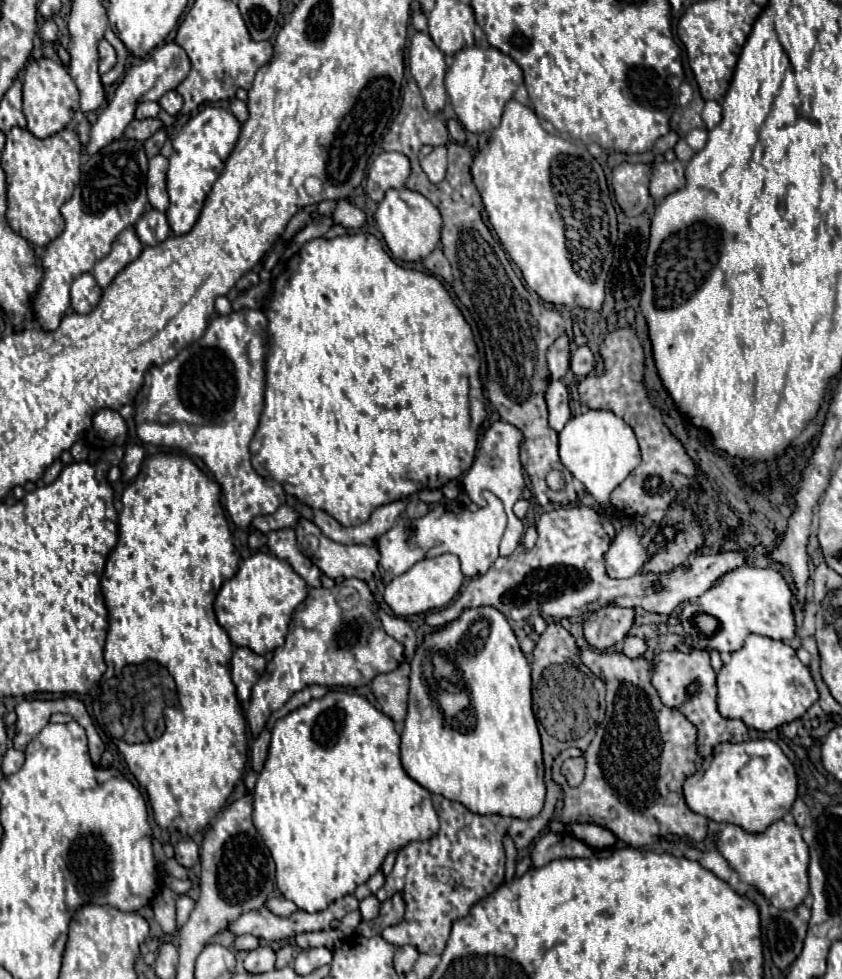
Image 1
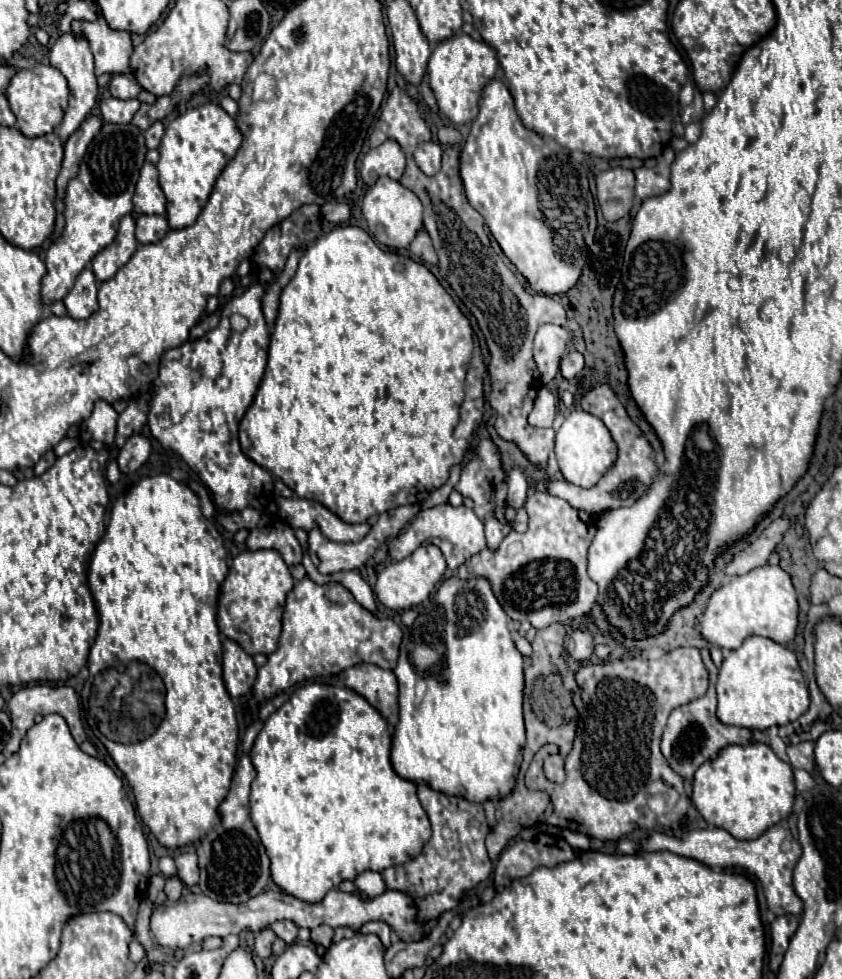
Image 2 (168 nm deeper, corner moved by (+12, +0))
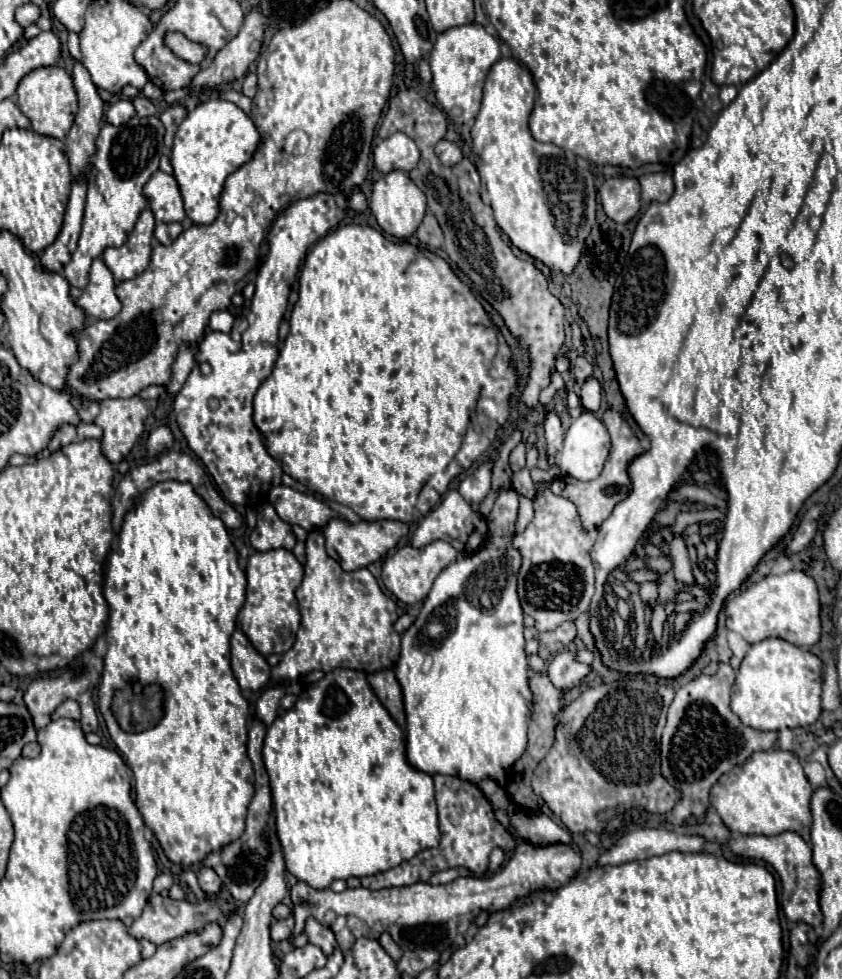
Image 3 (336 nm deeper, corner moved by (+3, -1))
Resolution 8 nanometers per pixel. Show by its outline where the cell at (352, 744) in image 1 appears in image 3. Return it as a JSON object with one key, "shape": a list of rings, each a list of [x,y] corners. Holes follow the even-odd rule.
{"shape":[[[334,669],[326,673],[318,683],[310,685],[306,691],[300,693],[298,701],[292,709],[288,709],[284,715],[276,717],[274,723],[268,729],[268,735],[264,739],[264,765],[270,775],[270,789],[272,789],[272,803],[274,803],[274,821],[276,821],[276,833],[284,847],[286,857],[286,869],[300,881],[306,881],[314,889],[326,889],[334,879],[348,879],[348,877],[366,877],[376,875],[382,871],[388,871],[392,867],[398,867],[402,861],[412,859],[418,851],[436,847],[440,843],[440,831],[438,831],[438,813],[436,813],[436,801],[434,801],[434,781],[431,775],[424,771],[416,771],[408,759],[406,759],[406,735],[396,725],[396,721],[388,715],[388,711],[382,707],[382,703],[376,699],[372,687],[368,685],[364,671],[354,669]]]}

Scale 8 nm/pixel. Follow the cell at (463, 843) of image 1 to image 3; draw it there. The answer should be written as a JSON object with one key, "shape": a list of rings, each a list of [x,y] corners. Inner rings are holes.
{"shape":[[[436,775],[434,785],[436,785],[438,819],[440,819],[440,831],[442,831],[440,845],[436,849],[424,849],[416,853],[410,861],[404,861],[402,865],[390,871],[384,871],[372,877],[362,877],[360,881],[366,889],[376,891],[376,889],[388,889],[388,887],[414,885],[418,881],[430,879],[432,873],[438,873],[450,867],[462,867],[462,865],[466,865],[476,877],[482,877],[488,867],[488,855],[492,853],[492,849],[500,847],[504,853],[514,851],[516,839],[496,821],[494,809],[490,801],[484,797],[484,793],[480,791],[480,787],[452,775]]]}

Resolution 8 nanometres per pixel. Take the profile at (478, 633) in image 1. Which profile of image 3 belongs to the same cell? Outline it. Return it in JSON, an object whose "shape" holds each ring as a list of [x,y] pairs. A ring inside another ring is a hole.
{"shape":[[[508,489],[508,491],[502,491],[490,511],[490,515],[486,517],[488,521],[488,543],[484,543],[484,547],[480,547],[480,551],[474,551],[472,555],[464,555],[460,557],[458,561],[450,563],[434,581],[434,587],[432,591],[428,593],[424,605],[422,605],[422,611],[420,615],[416,617],[414,623],[428,623],[428,619],[438,619],[438,623],[442,623],[444,627],[444,633],[440,635],[440,639],[434,643],[432,647],[432,659],[434,659],[434,665],[428,673],[422,673],[422,661],[424,661],[424,649],[422,649],[422,643],[404,643],[404,633],[400,635],[402,637],[402,653],[400,653],[400,661],[394,669],[396,673],[396,679],[402,687],[402,699],[404,699],[404,709],[406,709],[406,741],[408,741],[408,749],[406,749],[406,755],[408,755],[408,761],[412,767],[424,771],[424,773],[430,773],[430,775],[436,775],[436,773],[442,773],[442,775],[458,775],[460,779],[466,779],[466,781],[472,781],[472,783],[480,783],[484,777],[492,777],[496,779],[498,783],[506,783],[506,771],[512,767],[512,763],[524,753],[526,749],[526,743],[528,743],[528,735],[526,735],[526,727],[528,727],[528,717],[532,713],[532,691],[528,687],[528,659],[526,659],[526,653],[524,653],[524,611],[522,611],[522,605],[520,605],[520,599],[518,599],[518,593],[516,593],[516,583],[518,583],[518,571],[520,571],[520,563],[522,563],[522,555],[520,551],[516,551],[512,547],[512,535],[514,535],[514,523],[516,523],[516,513],[518,513],[518,493],[514,489]]]}

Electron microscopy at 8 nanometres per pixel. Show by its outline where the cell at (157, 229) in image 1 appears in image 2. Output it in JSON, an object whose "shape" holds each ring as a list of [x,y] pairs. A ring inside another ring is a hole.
{"shape":[[[141,214],[135,220],[135,236],[137,236],[139,244],[159,242],[167,232],[169,232],[169,226],[167,226],[165,216]]]}

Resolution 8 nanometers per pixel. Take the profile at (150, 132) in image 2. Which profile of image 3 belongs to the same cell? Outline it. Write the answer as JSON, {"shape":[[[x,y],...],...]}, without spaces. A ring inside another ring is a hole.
{"shape":[[[172,105],[172,107],[168,107],[166,111],[160,113],[160,119],[166,127],[166,135],[164,135],[164,145],[166,147],[172,147],[172,137],[174,137],[176,129],[182,123],[184,117],[186,117],[186,107],[184,105]]]}

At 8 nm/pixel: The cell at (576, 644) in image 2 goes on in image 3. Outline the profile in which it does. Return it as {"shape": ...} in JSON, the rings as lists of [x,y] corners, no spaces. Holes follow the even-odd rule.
{"shape":[[[564,649],[560,651],[548,665],[548,677],[556,689],[568,693],[590,673],[590,665],[574,663],[574,651]]]}

